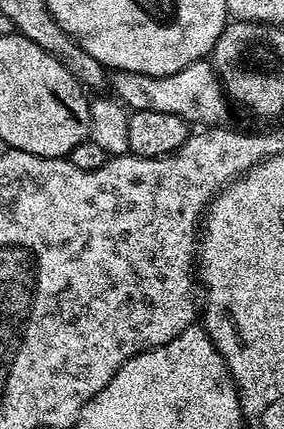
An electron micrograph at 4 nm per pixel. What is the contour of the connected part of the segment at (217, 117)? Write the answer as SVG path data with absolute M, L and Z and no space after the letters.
M209 59L192 62L192 66L184 66L184 70L176 70L176 74L167 76L114 70L109 73L108 88L127 109L136 112L176 114L194 126L214 126L225 121L222 119L226 116L228 96Z

